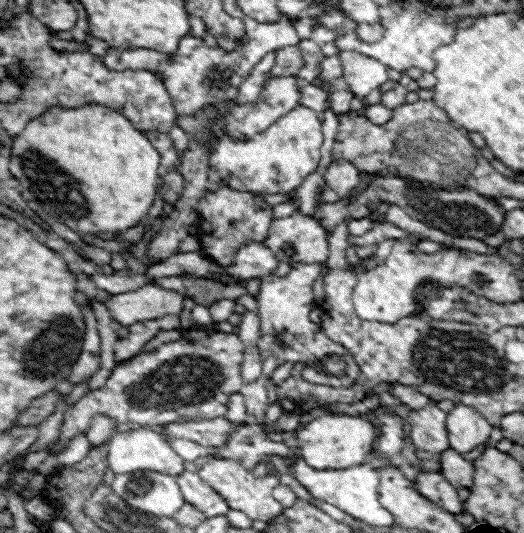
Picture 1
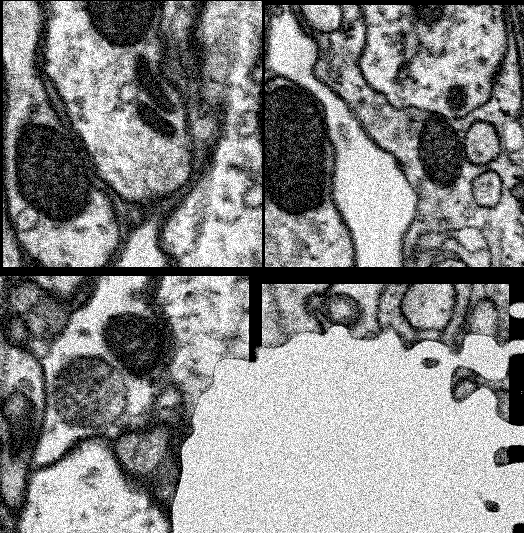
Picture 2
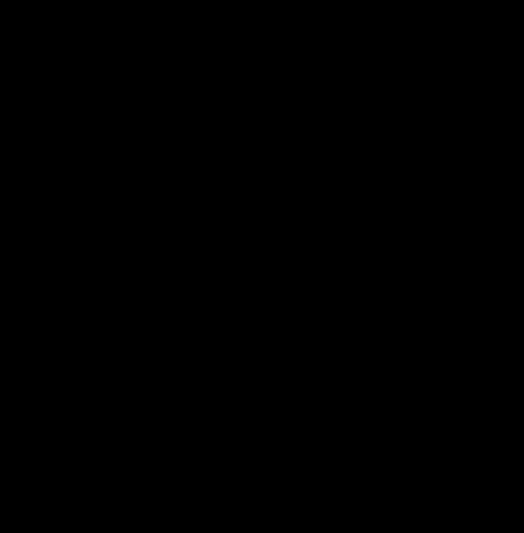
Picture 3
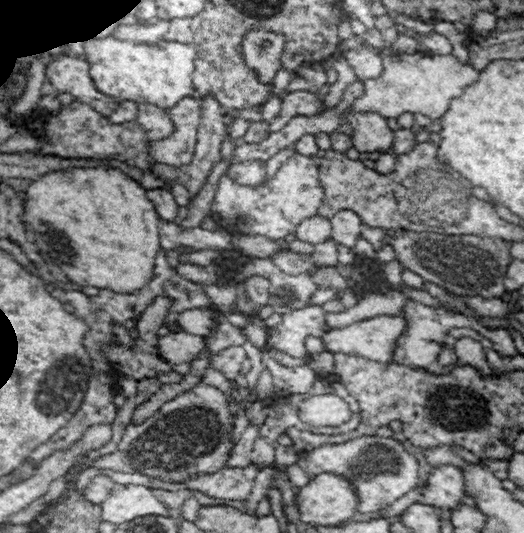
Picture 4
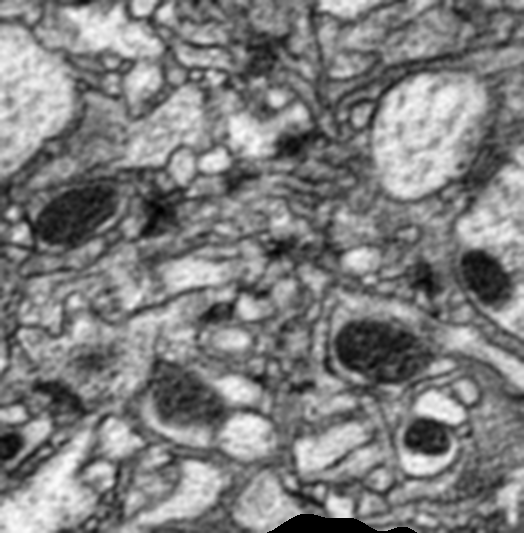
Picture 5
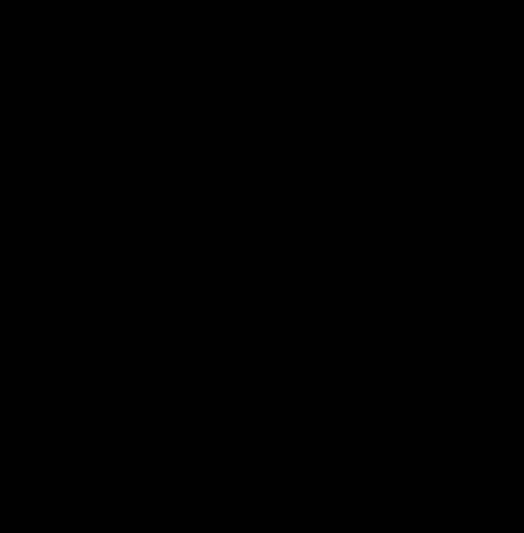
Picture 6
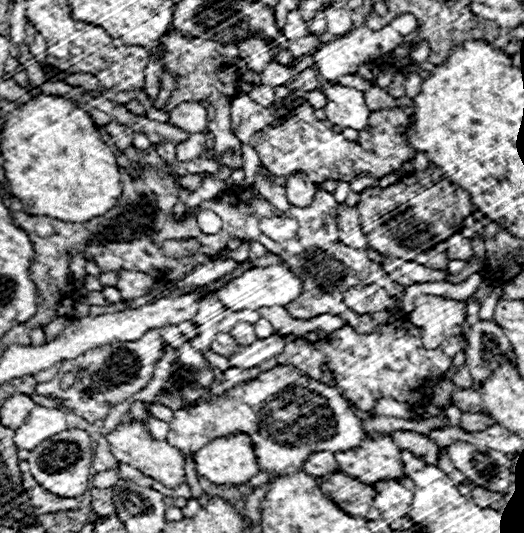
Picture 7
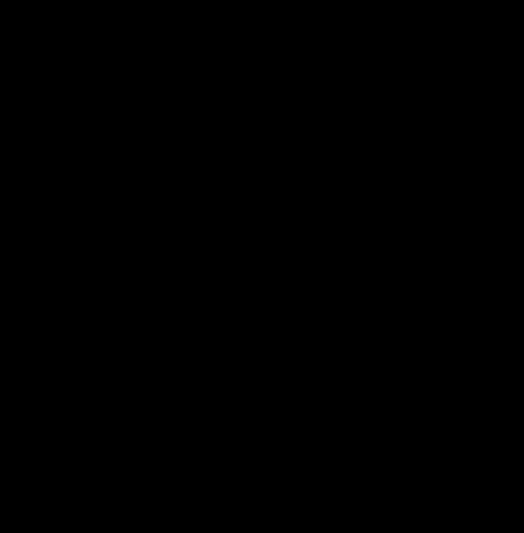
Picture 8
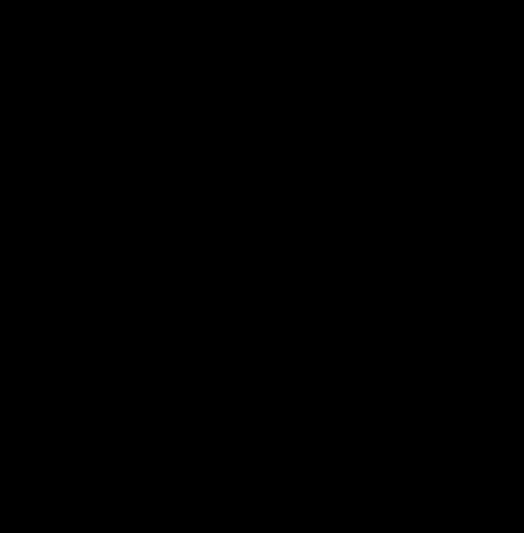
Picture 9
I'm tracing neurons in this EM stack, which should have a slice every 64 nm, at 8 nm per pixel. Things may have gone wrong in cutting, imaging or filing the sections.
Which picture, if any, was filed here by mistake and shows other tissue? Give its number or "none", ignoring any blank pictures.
2

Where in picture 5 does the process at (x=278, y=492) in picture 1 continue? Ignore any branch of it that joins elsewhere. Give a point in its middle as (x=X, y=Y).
(x=290, y=482)

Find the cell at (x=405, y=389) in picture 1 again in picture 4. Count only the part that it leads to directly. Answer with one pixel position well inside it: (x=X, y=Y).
(x=441, y=456)

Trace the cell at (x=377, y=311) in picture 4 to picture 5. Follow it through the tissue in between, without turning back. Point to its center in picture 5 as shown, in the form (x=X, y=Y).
(x=222, y=252)

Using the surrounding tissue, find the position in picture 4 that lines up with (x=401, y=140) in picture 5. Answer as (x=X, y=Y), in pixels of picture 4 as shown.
(x=128, y=234)

